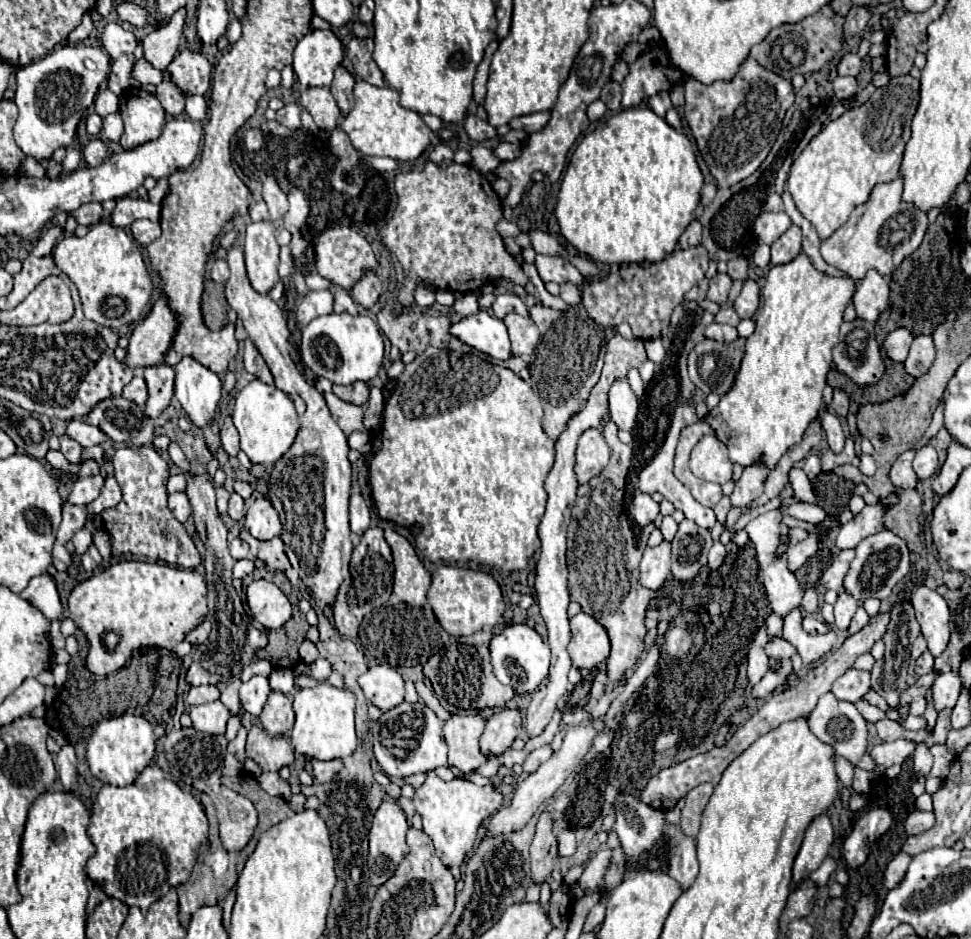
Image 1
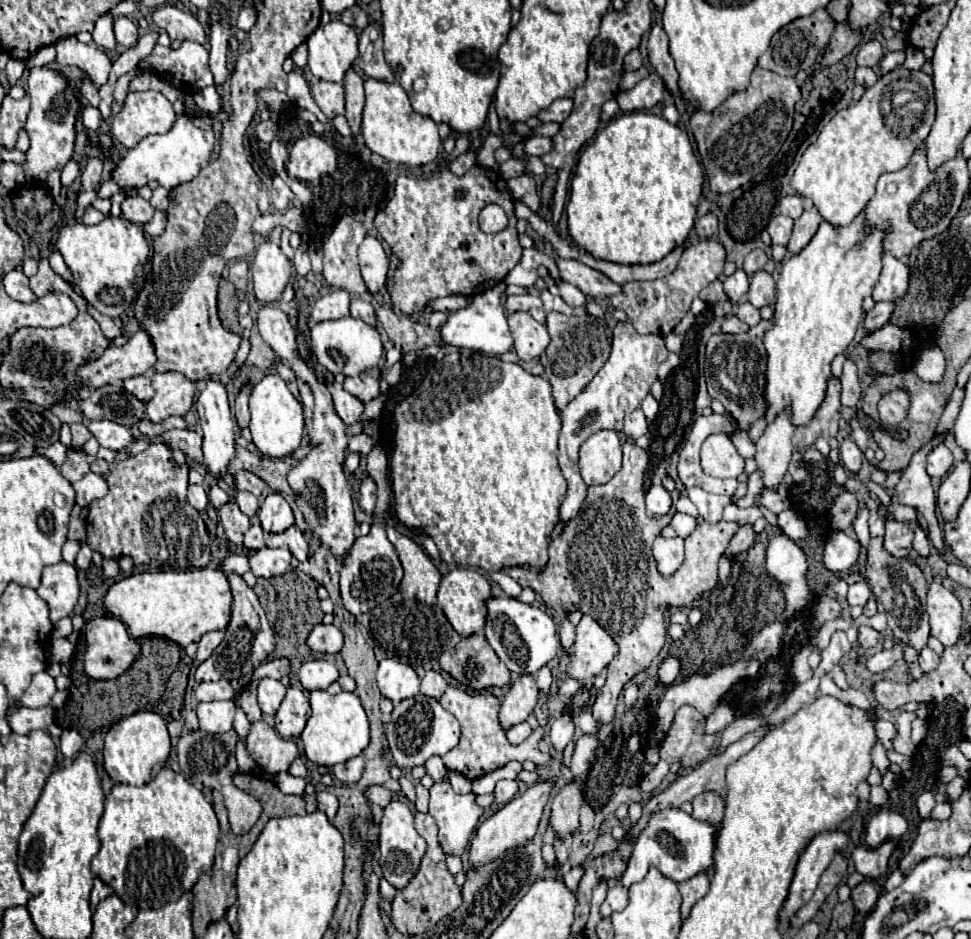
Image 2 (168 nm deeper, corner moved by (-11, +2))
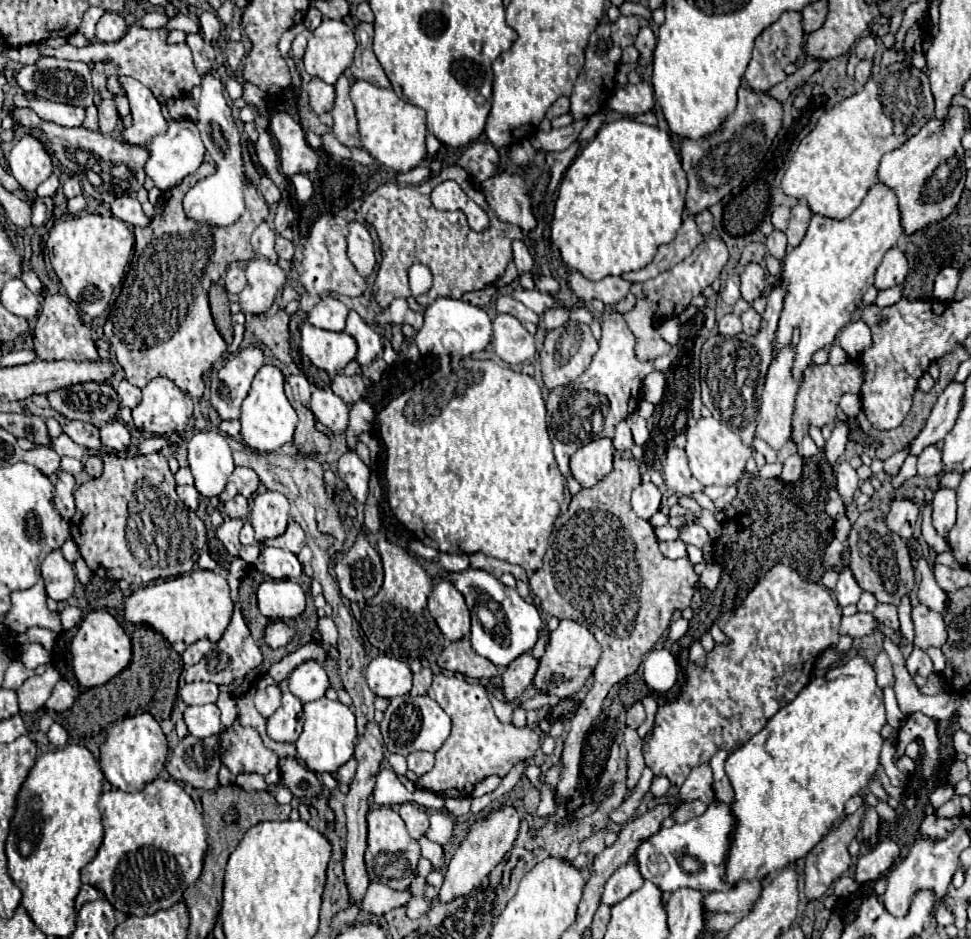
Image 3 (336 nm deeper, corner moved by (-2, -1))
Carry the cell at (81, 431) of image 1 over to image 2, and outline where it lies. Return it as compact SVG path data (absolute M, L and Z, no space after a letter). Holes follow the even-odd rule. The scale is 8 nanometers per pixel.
M105 419L103 421L91 421L89 431L99 441L101 447L107 447L113 451L121 451L121 449L129 447L133 441L131 431L127 427L113 423L113 421L105 421Z

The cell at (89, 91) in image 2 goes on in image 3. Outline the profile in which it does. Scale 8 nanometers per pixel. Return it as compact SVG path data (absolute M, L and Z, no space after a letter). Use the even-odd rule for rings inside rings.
M42 56L36 64L18 66L14 70L14 78L26 94L46 98L46 100L54 100L54 102L72 104L72 106L82 106L82 108L92 106L94 88L92 88L92 80L90 80L90 68L84 62L72 62L72 60L60 60L54 56Z

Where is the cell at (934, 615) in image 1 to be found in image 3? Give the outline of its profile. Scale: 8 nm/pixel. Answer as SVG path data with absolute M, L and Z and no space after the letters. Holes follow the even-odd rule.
M918 604L912 608L912 622L914 622L914 646L926 650L931 646L940 648L946 642L948 636L942 614L932 612L926 606Z

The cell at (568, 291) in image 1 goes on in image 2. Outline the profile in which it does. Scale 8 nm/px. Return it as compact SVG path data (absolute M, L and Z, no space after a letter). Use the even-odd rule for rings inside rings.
M559 281L559 283L557 283L557 293L559 293L559 295L565 299L565 303L567 303L567 305L571 305L571 307L581 307L581 305L585 305L585 303L587 303L585 293L583 293L581 289L573 287L571 283Z

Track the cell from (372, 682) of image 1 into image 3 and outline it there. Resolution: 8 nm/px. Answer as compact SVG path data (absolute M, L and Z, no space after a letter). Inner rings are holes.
M378 656L366 668L366 682L376 696L406 696L412 688L412 670L398 658Z

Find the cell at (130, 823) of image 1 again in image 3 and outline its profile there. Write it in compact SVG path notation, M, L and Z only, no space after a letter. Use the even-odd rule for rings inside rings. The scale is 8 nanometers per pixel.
M156 778L136 794L128 794L122 790L104 792L100 796L98 808L104 824L104 842L96 858L82 868L82 882L104 892L106 900L126 916L146 916L178 904L184 890L198 880L208 848L204 820L202 814L196 810L190 794L186 794L176 780Z

